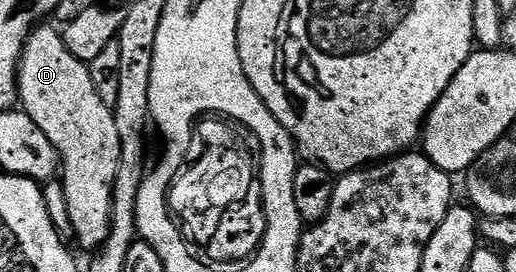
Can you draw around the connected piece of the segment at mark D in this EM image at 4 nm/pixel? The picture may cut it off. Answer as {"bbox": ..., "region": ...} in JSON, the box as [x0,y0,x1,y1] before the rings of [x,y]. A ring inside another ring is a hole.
{"bbox":[18,25,122,253],"region":[[[49,25],[37,26],[36,30],[28,36],[24,43],[24,54],[20,56],[20,73],[18,76],[18,103],[19,106],[31,117],[34,125],[38,125],[38,129],[42,129],[42,133],[46,133],[48,140],[55,145],[56,154],[59,162],[62,164],[62,182],[64,192],[66,193],[66,205],[70,209],[70,225],[76,234],[75,242],[81,243],[88,250],[88,253],[95,252],[103,247],[106,237],[110,233],[110,225],[112,224],[112,190],[114,189],[114,181],[118,173],[118,165],[122,157],[122,145],[118,141],[118,125],[113,108],[108,107],[102,97],[98,97],[98,89],[94,89],[94,81],[90,81],[90,73],[88,72],[88,64],[78,61],[78,57],[74,57],[74,53],[70,53],[70,49],[66,49],[64,44],[64,36],[59,30],[56,31]]]}

